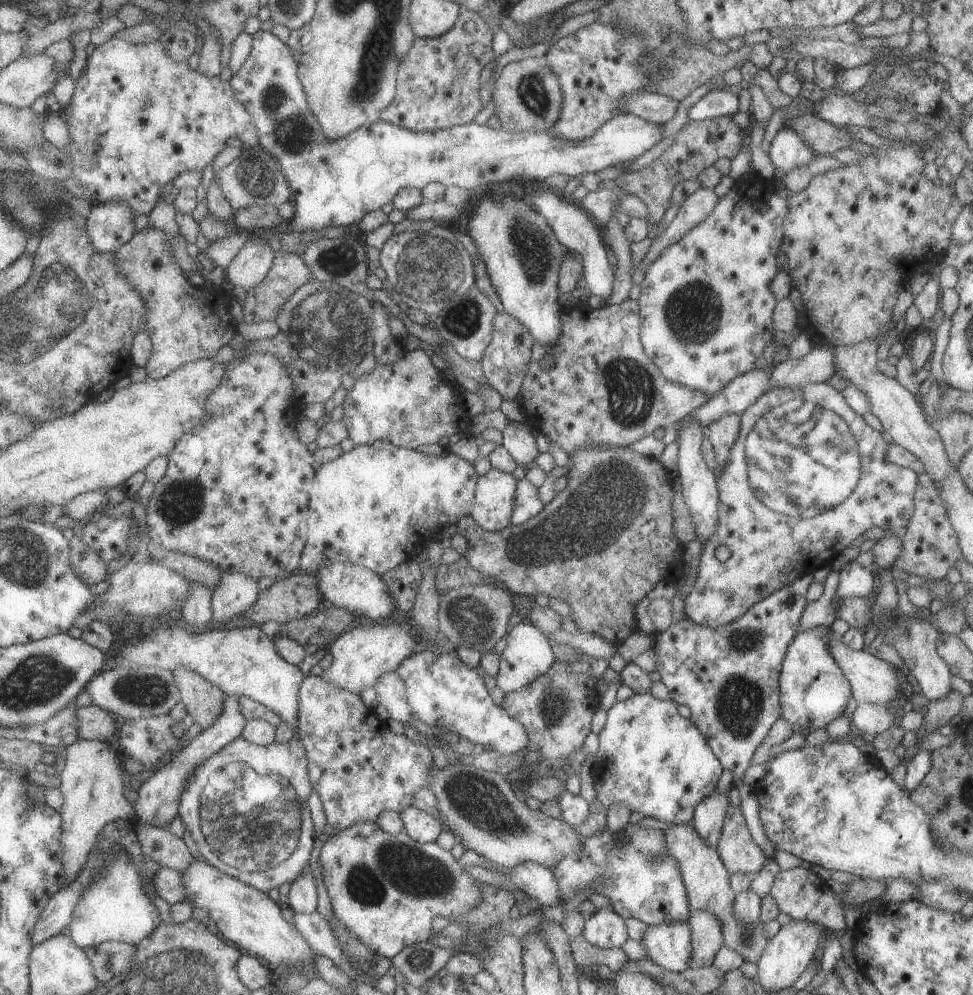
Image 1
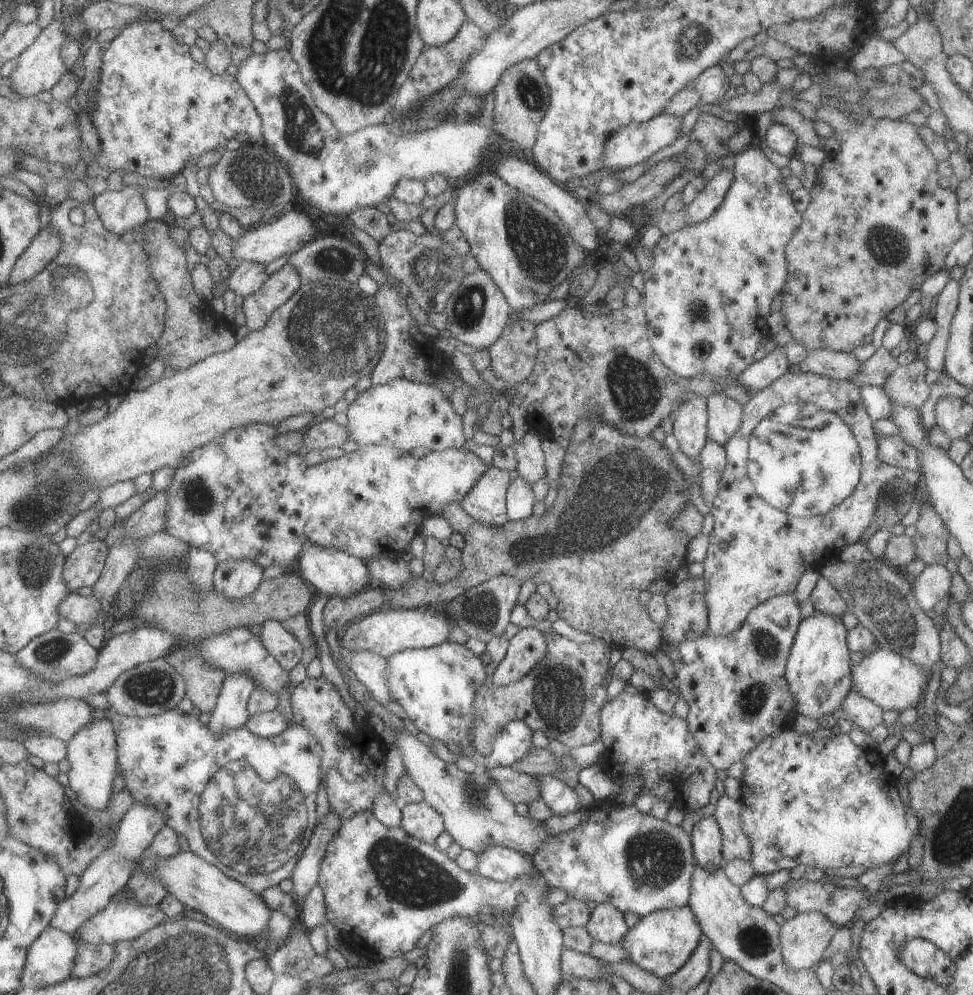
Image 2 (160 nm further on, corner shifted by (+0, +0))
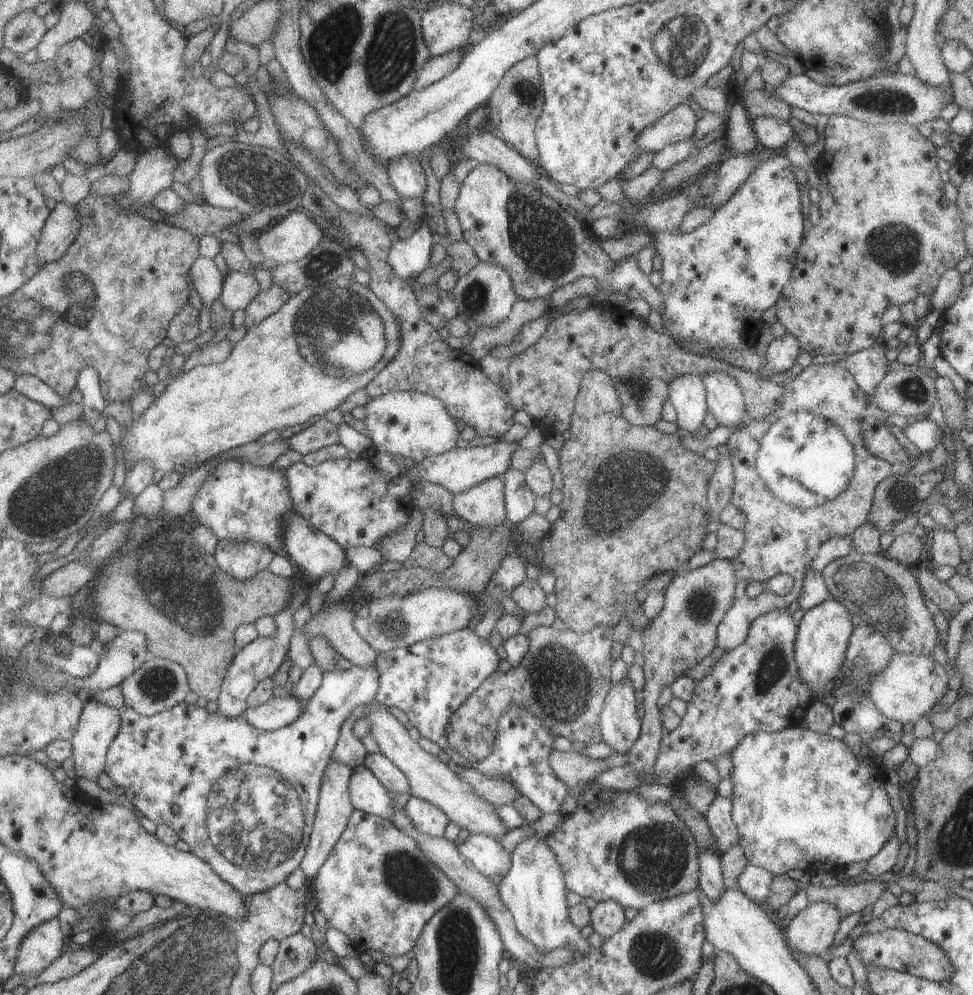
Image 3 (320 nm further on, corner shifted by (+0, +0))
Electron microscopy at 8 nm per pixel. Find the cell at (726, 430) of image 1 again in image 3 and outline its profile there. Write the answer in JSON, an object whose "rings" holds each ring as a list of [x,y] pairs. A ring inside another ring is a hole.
{"rings":[[[711,371],[701,376],[706,388],[706,407],[717,421],[717,426],[737,426],[746,422],[748,417],[744,409],[744,396],[737,381],[726,372]]]}

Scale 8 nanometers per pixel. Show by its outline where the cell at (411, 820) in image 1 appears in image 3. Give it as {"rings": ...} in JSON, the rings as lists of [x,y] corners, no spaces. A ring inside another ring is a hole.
{"rings":[[[410,797],[403,810],[418,832],[431,837],[443,837],[449,821],[437,806],[418,797]]]}

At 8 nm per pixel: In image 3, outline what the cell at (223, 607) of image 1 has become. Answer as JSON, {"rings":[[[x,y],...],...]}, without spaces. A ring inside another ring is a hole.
{"rings":[[[217,541],[214,548],[214,562],[221,573],[245,580],[261,569],[267,569],[274,552],[264,544],[255,541]]]}

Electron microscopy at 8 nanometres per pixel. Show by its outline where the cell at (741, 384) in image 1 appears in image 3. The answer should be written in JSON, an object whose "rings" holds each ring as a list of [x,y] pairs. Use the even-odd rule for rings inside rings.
{"rings":[[[786,332],[780,337],[775,337],[767,346],[764,354],[766,363],[759,376],[771,376],[787,371],[794,364],[799,351],[798,340],[791,333]]]}

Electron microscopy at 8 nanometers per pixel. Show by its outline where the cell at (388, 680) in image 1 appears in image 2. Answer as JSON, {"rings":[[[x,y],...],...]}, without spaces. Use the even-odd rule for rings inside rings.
{"rings":[[[367,650],[353,652],[348,664],[357,681],[367,689],[377,704],[383,707],[391,702],[385,664],[385,659],[379,658],[373,652],[367,652]]]}

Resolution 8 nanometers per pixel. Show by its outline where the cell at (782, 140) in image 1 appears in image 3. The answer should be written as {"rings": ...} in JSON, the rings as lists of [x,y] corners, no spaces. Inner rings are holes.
{"rings":[[[768,116],[755,117],[752,129],[760,147],[765,149],[774,149],[785,145],[785,142],[790,140],[794,134],[787,121]]]}

